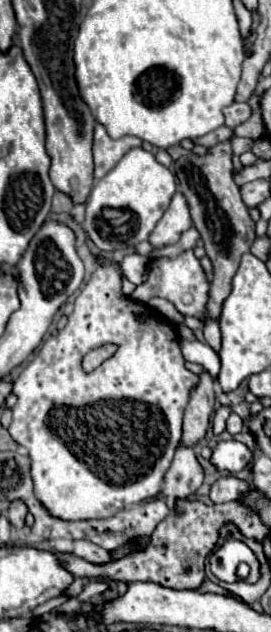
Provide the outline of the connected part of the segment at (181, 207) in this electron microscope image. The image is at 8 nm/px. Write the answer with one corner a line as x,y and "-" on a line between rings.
177,191
171,199
171,205
167,207
165,215
159,219
157,227
153,229
149,241
153,247
163,247
177,243
181,233
187,231
193,225
191,213
189,213
189,203
185,201
185,195

